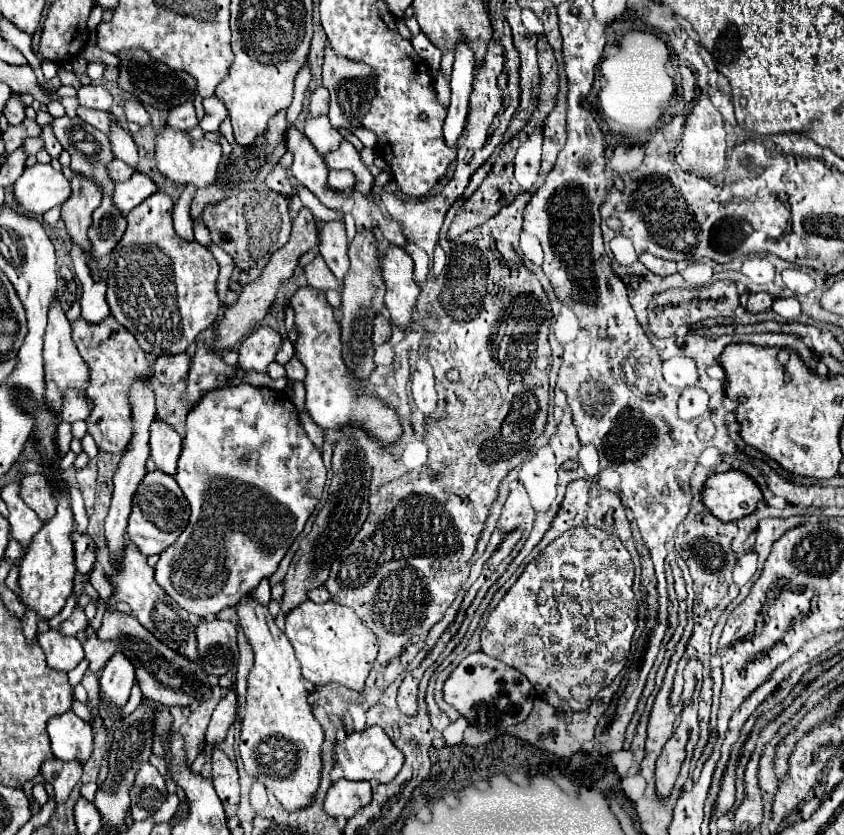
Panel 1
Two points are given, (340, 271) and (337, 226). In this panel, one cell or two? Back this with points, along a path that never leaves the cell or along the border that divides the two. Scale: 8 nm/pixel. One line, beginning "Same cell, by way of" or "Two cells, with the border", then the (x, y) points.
Same cell, by way of (341, 270)

